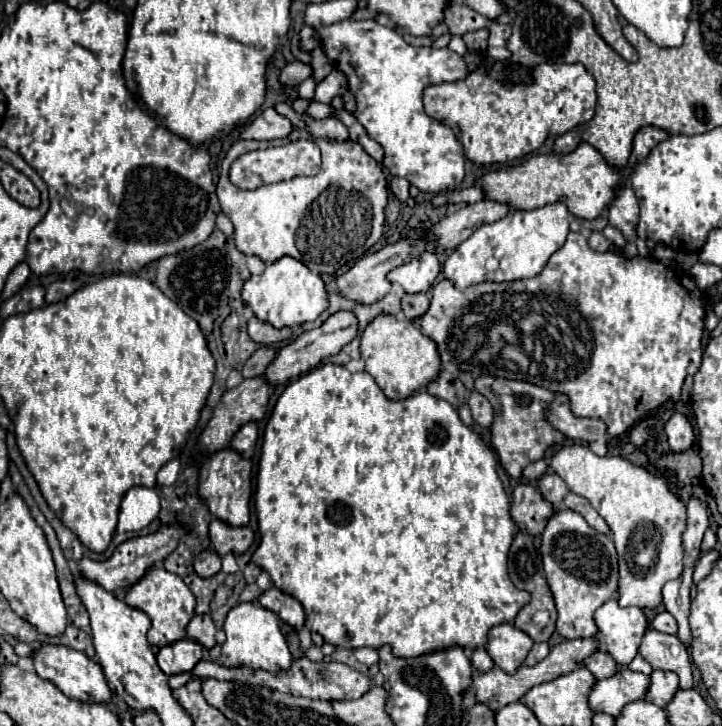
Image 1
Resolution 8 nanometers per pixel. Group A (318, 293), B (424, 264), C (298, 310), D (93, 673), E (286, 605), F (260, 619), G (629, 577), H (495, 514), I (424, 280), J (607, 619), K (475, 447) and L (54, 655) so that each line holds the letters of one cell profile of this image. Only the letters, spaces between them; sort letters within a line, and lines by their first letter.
A C
B I
D L
E
F
G
H K
J

